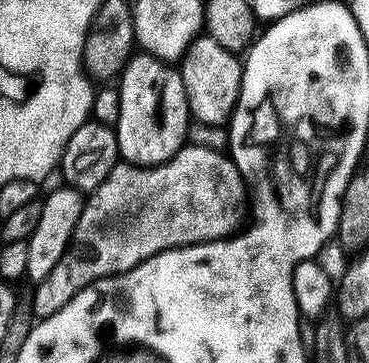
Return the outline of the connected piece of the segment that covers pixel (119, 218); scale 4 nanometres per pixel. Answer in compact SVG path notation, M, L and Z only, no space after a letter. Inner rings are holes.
M184 144L182 149L178 149L168 161L161 165L136 167L130 163L117 163L113 167L113 171L109 171L106 179L96 189L90 190L89 196L84 200L74 238L67 245L61 259L57 259L57 267L53 267L53 271L49 271L49 275L45 275L45 279L34 286L35 298L32 299L31 305L35 308L36 314L34 316L36 318L42 319L61 311L61 307L65 307L65 303L69 303L73 299L73 295L77 295L77 291L89 287L102 277L115 277L119 273L128 273L130 269L137 267L142 261L156 257L158 253L164 253L166 249L184 249L187 245L202 245L205 241L226 239L236 232L235 224L239 221L239 192L244 192L245 189L245 182L239 173L238 167L235 166L235 162L231 160L230 156L223 154L222 157L215 149L206 149L203 145L191 144Z

